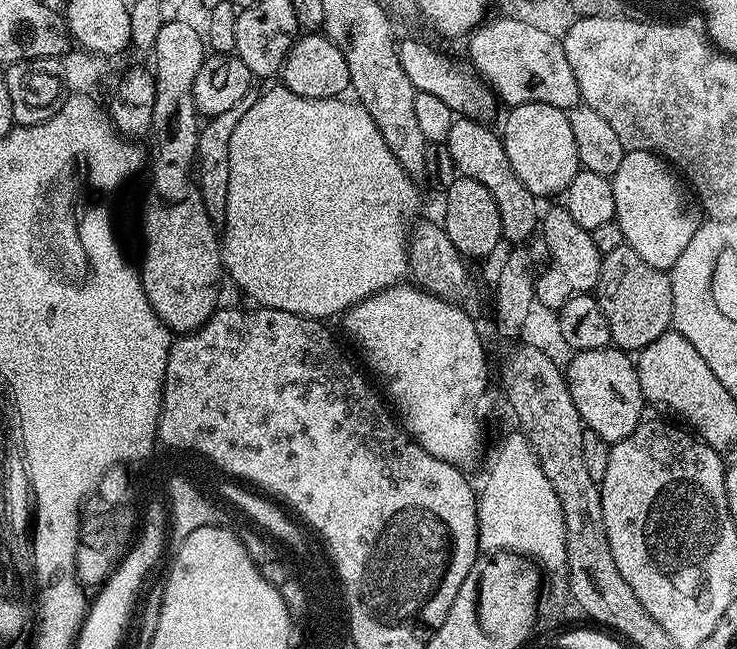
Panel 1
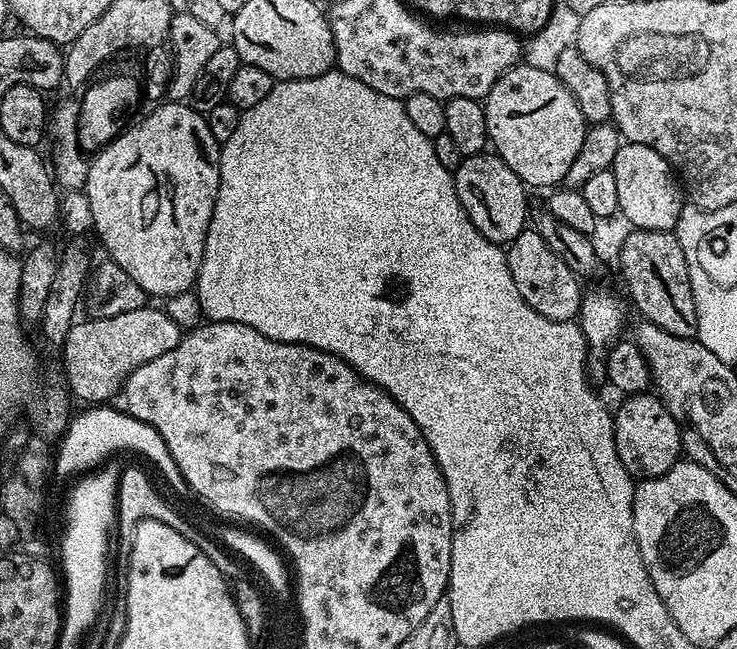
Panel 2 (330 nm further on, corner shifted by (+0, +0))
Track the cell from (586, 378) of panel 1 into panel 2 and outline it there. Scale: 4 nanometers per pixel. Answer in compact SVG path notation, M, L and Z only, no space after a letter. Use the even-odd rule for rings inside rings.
M628 394L617 408L614 408L614 442L622 466L637 481L661 476L676 465L682 456L680 423L670 414L663 400L655 394Z

